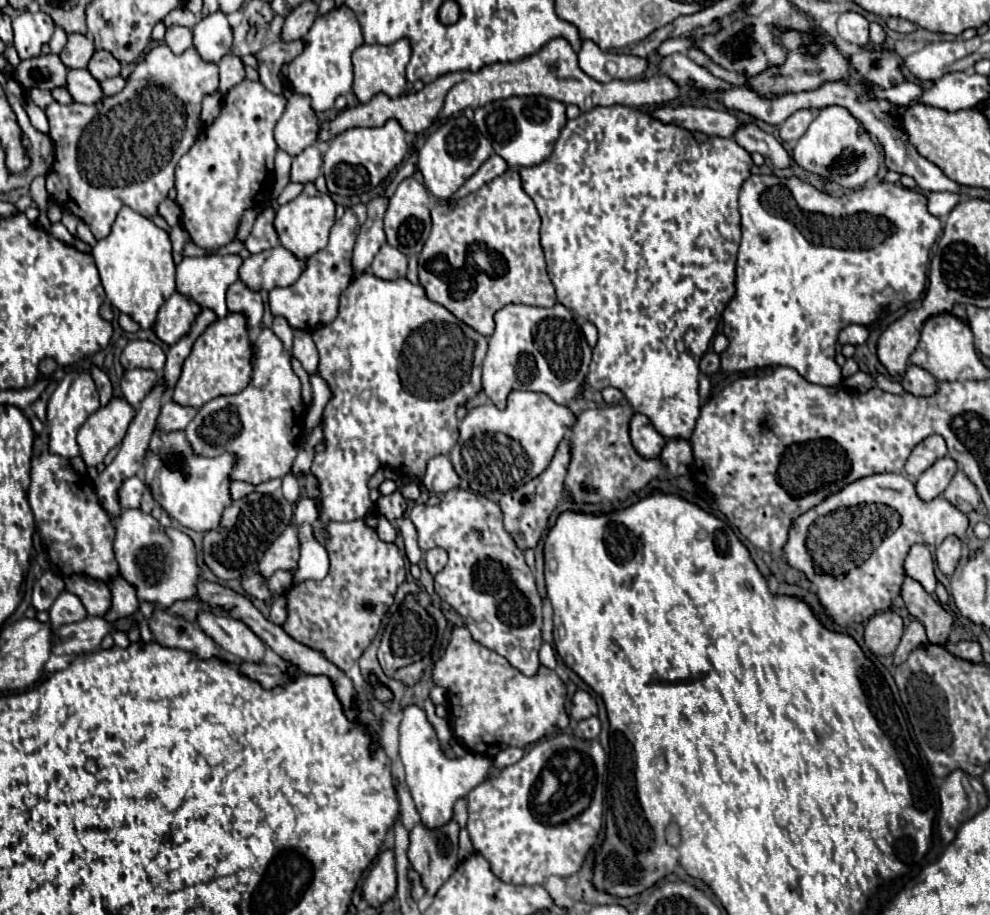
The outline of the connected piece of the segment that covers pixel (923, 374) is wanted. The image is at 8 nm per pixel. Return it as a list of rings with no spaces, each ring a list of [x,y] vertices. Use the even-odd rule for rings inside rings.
[[[913,364],[907,368],[901,384],[913,396],[933,396],[939,390],[937,380],[927,370]]]

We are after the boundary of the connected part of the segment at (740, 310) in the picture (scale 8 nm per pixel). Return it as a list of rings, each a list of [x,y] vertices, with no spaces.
[[[751,176],[739,192],[739,212],[741,212],[741,246],[737,256],[737,280],[735,280],[735,296],[729,302],[729,306],[723,312],[723,334],[729,338],[729,348],[721,354],[721,370],[723,372],[741,372],[749,368],[767,368],[767,366],[789,366],[795,368],[805,380],[819,384],[819,386],[839,386],[841,384],[841,368],[837,368],[835,362],[835,350],[837,350],[837,334],[849,326],[859,324],[867,326],[871,330],[881,326],[883,316],[899,310],[905,304],[911,304],[915,300],[921,300],[927,290],[927,268],[929,268],[929,250],[935,244],[937,236],[941,234],[943,226],[939,218],[933,218],[927,210],[927,196],[923,196],[917,190],[903,188],[901,184],[891,182],[877,182],[871,188],[859,188],[851,190],[849,194],[843,194],[839,198],[833,198],[825,192],[819,192],[807,182],[801,182],[799,178],[779,178],[779,176]]]

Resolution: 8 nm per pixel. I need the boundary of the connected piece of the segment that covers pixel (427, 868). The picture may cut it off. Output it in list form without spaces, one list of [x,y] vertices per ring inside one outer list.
[[[455,820],[449,824],[427,830],[423,824],[415,826],[411,832],[411,844],[409,844],[409,862],[413,870],[421,876],[421,884],[427,890],[429,896],[435,896],[435,892],[445,884],[445,880],[457,870],[459,860],[457,860],[457,836],[459,836],[460,827]]]

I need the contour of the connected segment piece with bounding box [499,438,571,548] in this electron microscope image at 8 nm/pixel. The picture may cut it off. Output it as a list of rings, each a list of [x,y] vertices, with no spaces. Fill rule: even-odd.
[[[563,438],[549,468],[533,478],[531,482],[527,482],[525,486],[517,488],[517,490],[511,490],[507,494],[503,494],[501,498],[501,510],[503,510],[503,524],[507,530],[513,534],[513,536],[521,536],[521,538],[515,538],[517,540],[517,546],[519,548],[535,548],[543,530],[547,528],[547,522],[549,522],[549,516],[551,512],[555,510],[555,506],[559,504],[561,496],[563,496],[563,490],[565,490],[565,474],[567,474],[567,468],[569,468],[569,438]]]

